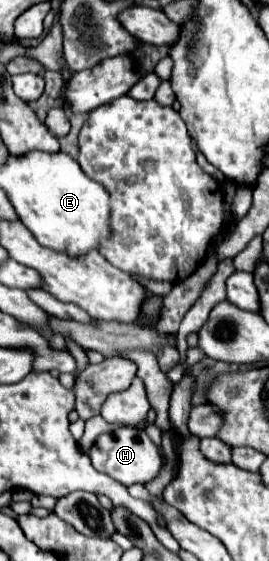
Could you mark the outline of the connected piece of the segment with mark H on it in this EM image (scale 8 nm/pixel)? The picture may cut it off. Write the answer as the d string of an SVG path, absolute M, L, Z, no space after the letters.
M117 427L115 431L101 435L95 441L89 457L97 471L117 479L123 485L147 483L159 475L159 469L163 465L159 447L149 439L149 435L143 429L135 429L135 427Z

